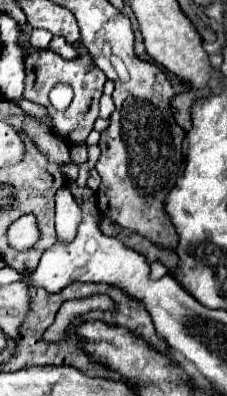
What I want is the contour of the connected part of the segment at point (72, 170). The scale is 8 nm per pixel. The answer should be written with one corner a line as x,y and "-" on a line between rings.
28,118
24,122
24,130
30,134
30,138
36,142
36,146
52,160
62,164
68,180
76,180
78,178
78,166
70,160
70,152
68,152
68,144
60,142
42,122
38,122
36,118

